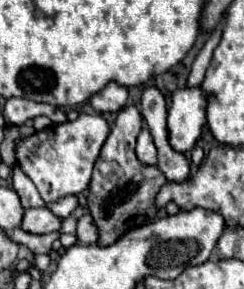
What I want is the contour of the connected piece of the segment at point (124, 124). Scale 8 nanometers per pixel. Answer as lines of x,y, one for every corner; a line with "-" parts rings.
133,105
121,109
93,169
89,195
87,195
87,207
97,225
97,231
99,231
97,245
101,247
113,245
123,233
137,229
157,217
155,195
159,193
159,189
163,187
167,179
159,169
143,165
135,157
135,139
139,131
141,131
139,109

